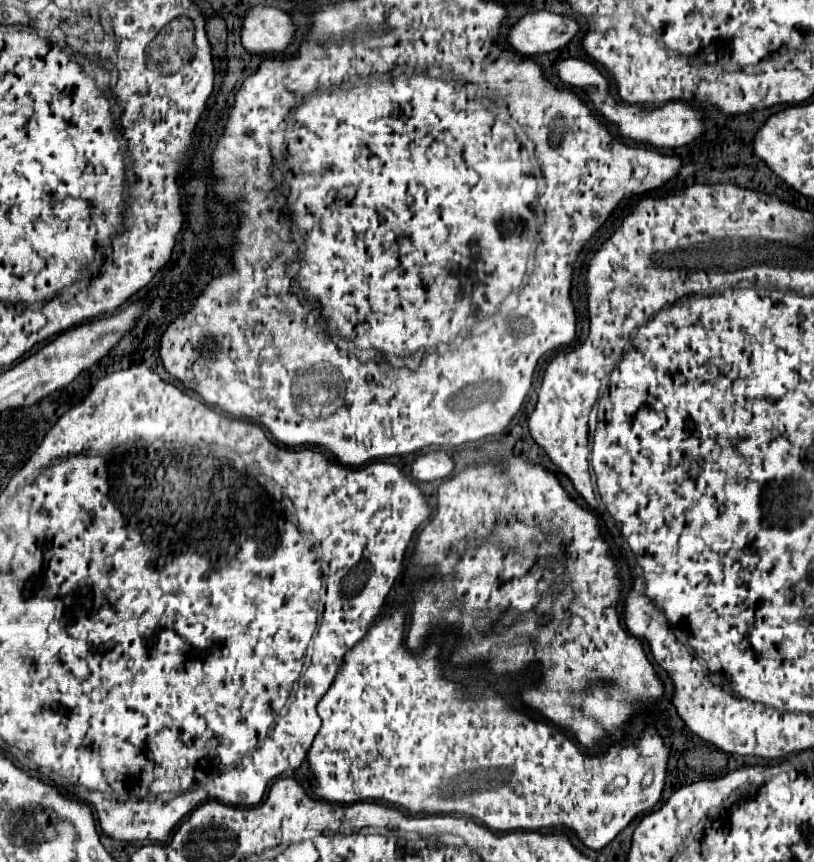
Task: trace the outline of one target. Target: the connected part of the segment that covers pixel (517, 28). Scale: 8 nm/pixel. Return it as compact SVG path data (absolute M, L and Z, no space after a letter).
M539 10L523 16L509 32L509 48L533 56L565 48L579 34L579 24L571 16Z

